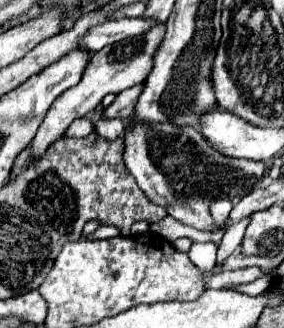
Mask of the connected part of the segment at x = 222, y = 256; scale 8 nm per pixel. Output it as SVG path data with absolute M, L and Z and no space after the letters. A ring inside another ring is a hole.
M241 219L239 223L231 225L231 229L227 229L227 233L223 235L223 241L219 243L219 251L217 251L217 265L213 271L219 271L223 261L241 245L241 239L243 239L243 233L245 233L245 227L247 227L249 219Z

